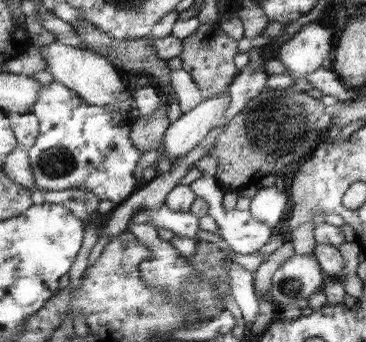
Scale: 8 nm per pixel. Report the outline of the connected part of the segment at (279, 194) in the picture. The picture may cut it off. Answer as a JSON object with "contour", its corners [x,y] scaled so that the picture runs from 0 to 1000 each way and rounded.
{"contour":[[[713,544],[708,558],[689,576],[680,620],[710,652],[751,664],[784,620],[784,596],[790,596],[784,585],[784,553],[765,558],[754,544]]]}

